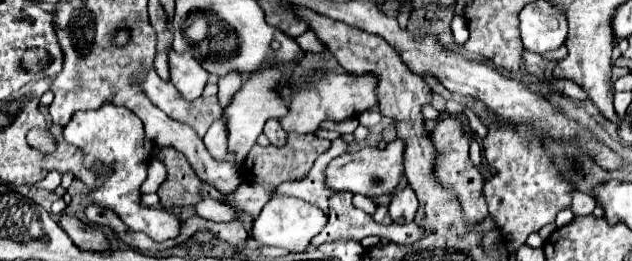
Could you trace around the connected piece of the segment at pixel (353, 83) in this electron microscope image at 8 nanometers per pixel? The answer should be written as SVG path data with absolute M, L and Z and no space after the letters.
M329 73L321 83L317 83L317 87L293 95L293 101L289 101L289 113L287 117L281 119L281 127L287 133L315 133L323 119L343 121L349 117L357 117L359 113L377 105L375 87L377 87L377 79L373 79L371 75L357 77L349 73L341 73L341 75Z

